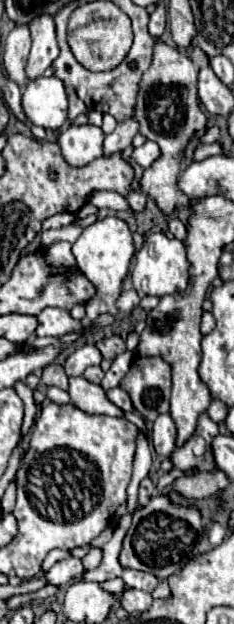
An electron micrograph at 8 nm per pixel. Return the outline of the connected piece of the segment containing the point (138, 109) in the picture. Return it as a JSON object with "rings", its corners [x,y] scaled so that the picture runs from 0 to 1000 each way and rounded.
{"rings":[[[654,61],[654,64],[662,64],[662,71],[654,71],[654,99],[645,99],[637,112],[620,112],[620,119],[603,122],[568,189],[585,189],[585,196],[594,196],[594,215],[620,218],[628,224],[671,228],[688,247],[637,269],[620,269],[620,276],[611,276],[603,288],[594,288],[594,301],[603,301],[611,311],[628,311],[637,317],[654,317],[671,324],[671,333],[705,346],[722,346],[731,340],[748,340],[765,333],[816,333],[816,321],[791,311],[774,311],[774,304],[756,298],[756,282],[774,276],[774,247],[791,244],[791,234],[816,228],[816,221],[850,208],[876,208],[885,186],[850,173],[850,154],[842,154],[842,115],[850,115],[850,109],[808,96],[808,90],[774,87],[739,74],[714,74],[705,67],[688,67],[688,61]]]}

